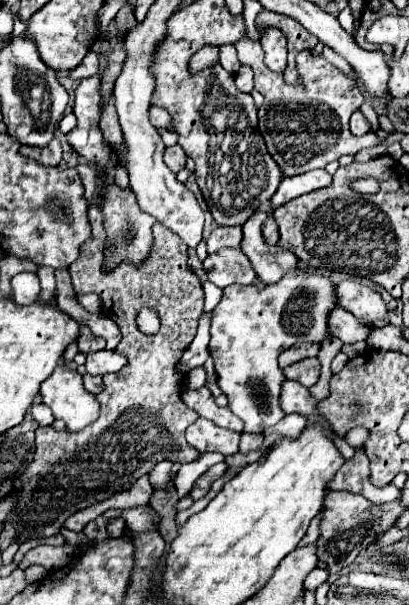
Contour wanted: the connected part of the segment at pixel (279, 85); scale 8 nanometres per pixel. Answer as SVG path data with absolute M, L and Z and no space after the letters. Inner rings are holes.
M243 34L235 42L235 48L239 62L249 64L255 70L255 90L265 96L265 102L259 108L259 132L283 176L297 176L315 168L325 168L329 162L339 160L345 154L355 156L363 148L381 144L375 134L361 138L349 134L349 116L359 110L365 96L351 76L335 68L323 56L313 56L309 50L303 50L295 62L299 82L287 84L283 74L275 74L263 64L263 48L259 40Z

